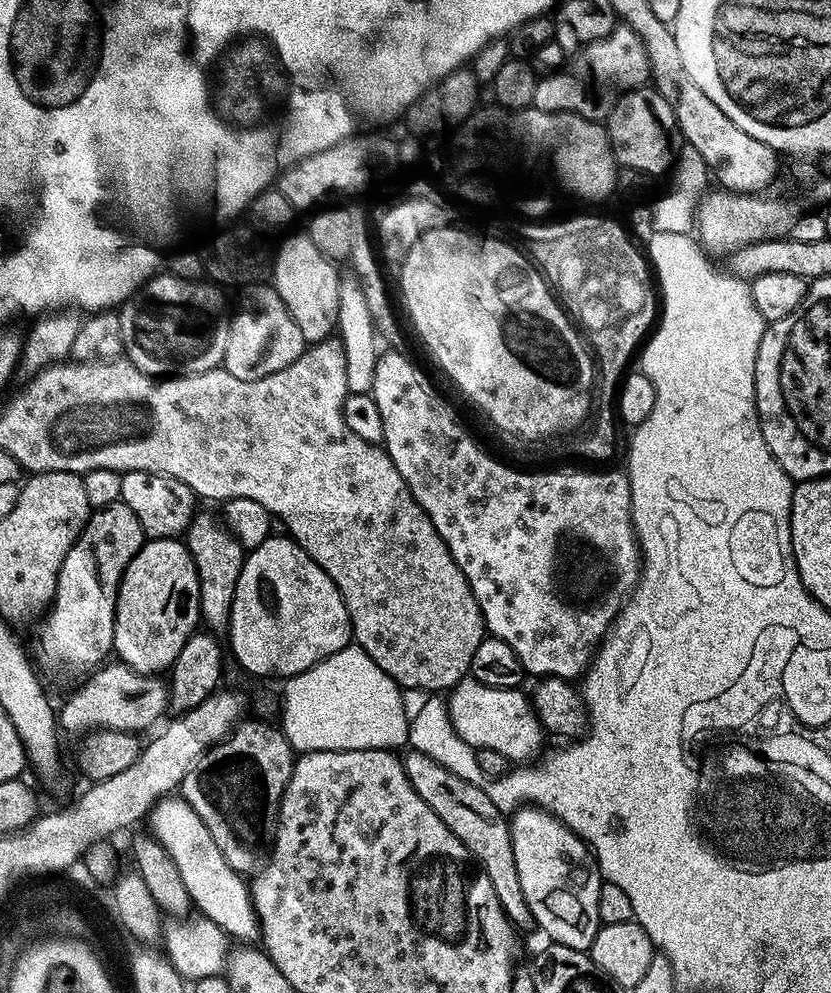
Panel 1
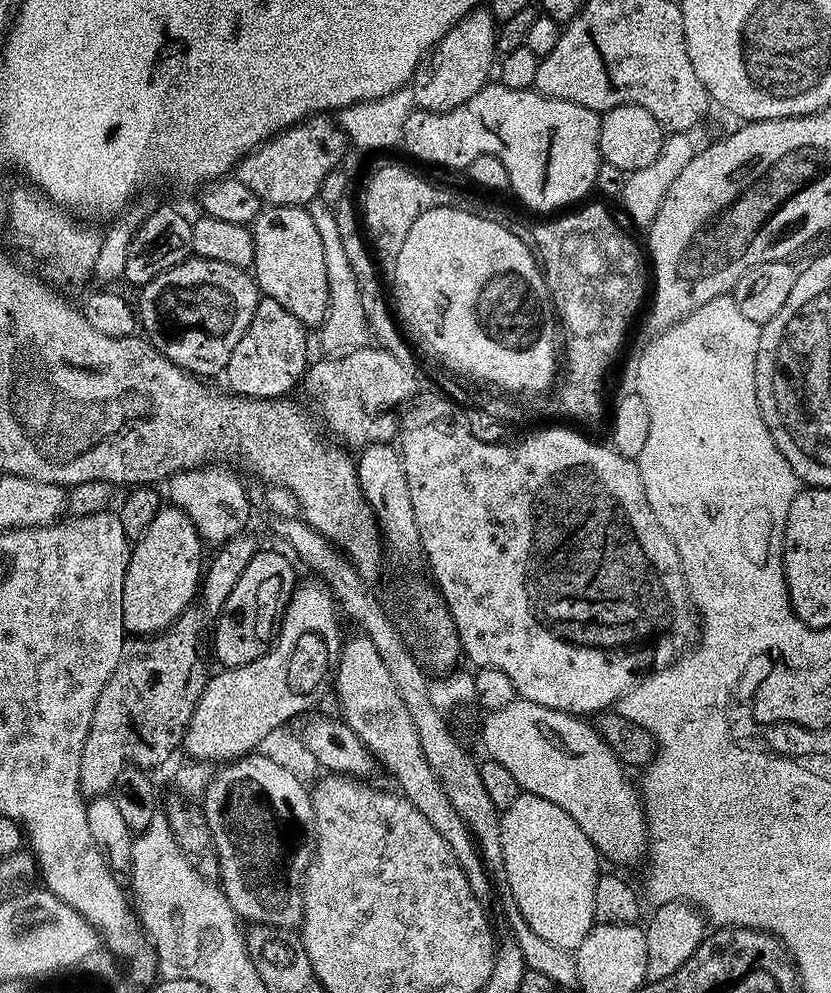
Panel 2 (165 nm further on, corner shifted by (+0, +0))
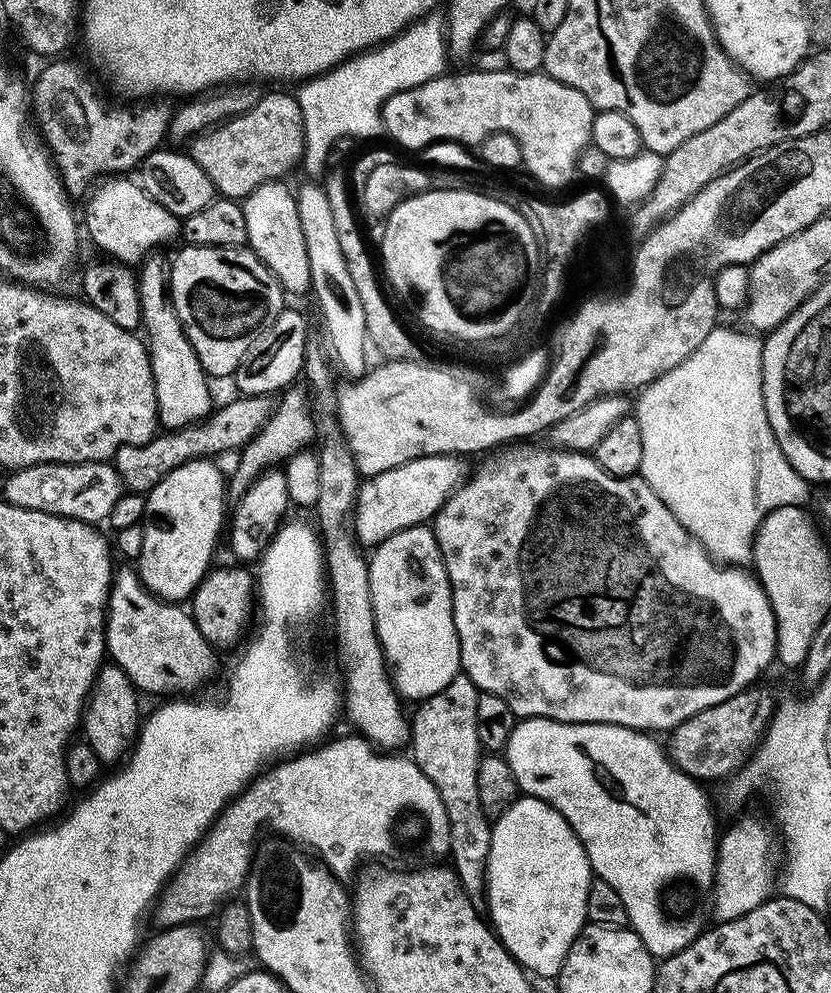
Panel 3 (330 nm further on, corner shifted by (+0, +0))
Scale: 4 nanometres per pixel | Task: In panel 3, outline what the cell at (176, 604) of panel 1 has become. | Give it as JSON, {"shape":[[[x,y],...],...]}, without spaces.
{"shape":[[[208,458],[188,460],[170,470],[170,474],[147,493],[148,517],[142,524],[144,537],[138,571],[149,592],[169,602],[184,602],[191,597],[213,563],[216,539],[220,536],[220,527],[226,524],[224,500],[225,473],[220,473],[216,462]]]}

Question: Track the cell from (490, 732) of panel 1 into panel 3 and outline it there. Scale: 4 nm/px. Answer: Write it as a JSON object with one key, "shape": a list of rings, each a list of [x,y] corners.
{"shape":[[[533,716],[521,719],[514,726],[506,749],[506,759],[510,770],[514,770],[514,778],[518,782],[521,793],[538,797],[554,810],[558,810],[562,818],[566,818],[566,822],[572,827],[574,834],[586,850],[595,879],[610,882],[610,886],[618,890],[618,895],[626,905],[628,924],[632,931],[638,934],[638,938],[642,938],[646,950],[653,958],[663,958],[678,954],[686,946],[690,946],[690,942],[697,940],[706,927],[706,921],[704,921],[706,908],[703,908],[703,904],[704,899],[706,901],[709,899],[712,884],[716,881],[718,828],[716,832],[716,816],[712,813],[712,804],[708,801],[707,794],[704,793],[705,785],[694,777],[687,776],[682,770],[678,770],[678,766],[672,764],[672,759],[662,747],[661,741],[659,744],[656,740],[659,739],[653,738],[647,731],[617,724],[563,724],[557,720]]]}

